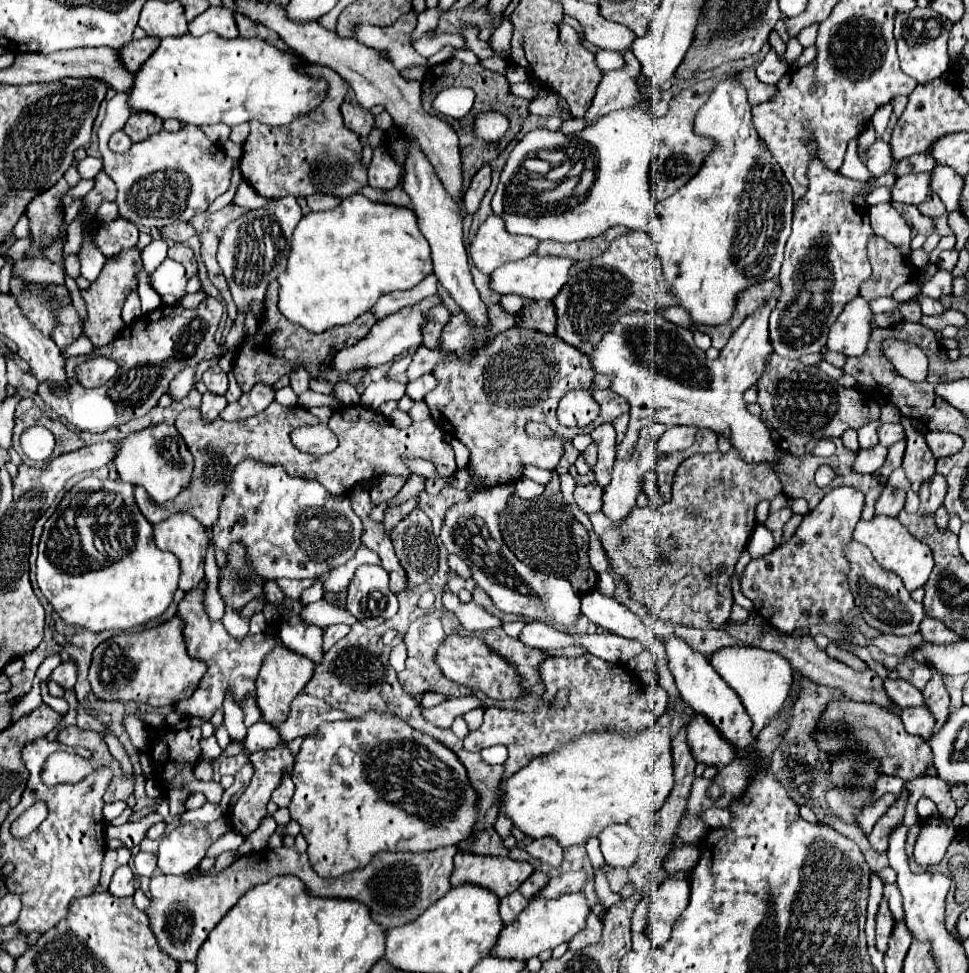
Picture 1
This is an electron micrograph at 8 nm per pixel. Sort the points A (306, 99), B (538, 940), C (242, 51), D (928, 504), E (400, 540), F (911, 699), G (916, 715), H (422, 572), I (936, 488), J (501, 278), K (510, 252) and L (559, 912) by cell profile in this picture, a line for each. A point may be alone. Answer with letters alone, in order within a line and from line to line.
A C
B L
D I
E H
F
G
J
K

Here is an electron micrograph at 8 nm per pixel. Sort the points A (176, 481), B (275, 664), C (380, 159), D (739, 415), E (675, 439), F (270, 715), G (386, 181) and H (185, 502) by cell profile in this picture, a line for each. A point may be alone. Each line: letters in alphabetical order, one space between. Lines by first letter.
A
B F
C G
D
E
H

